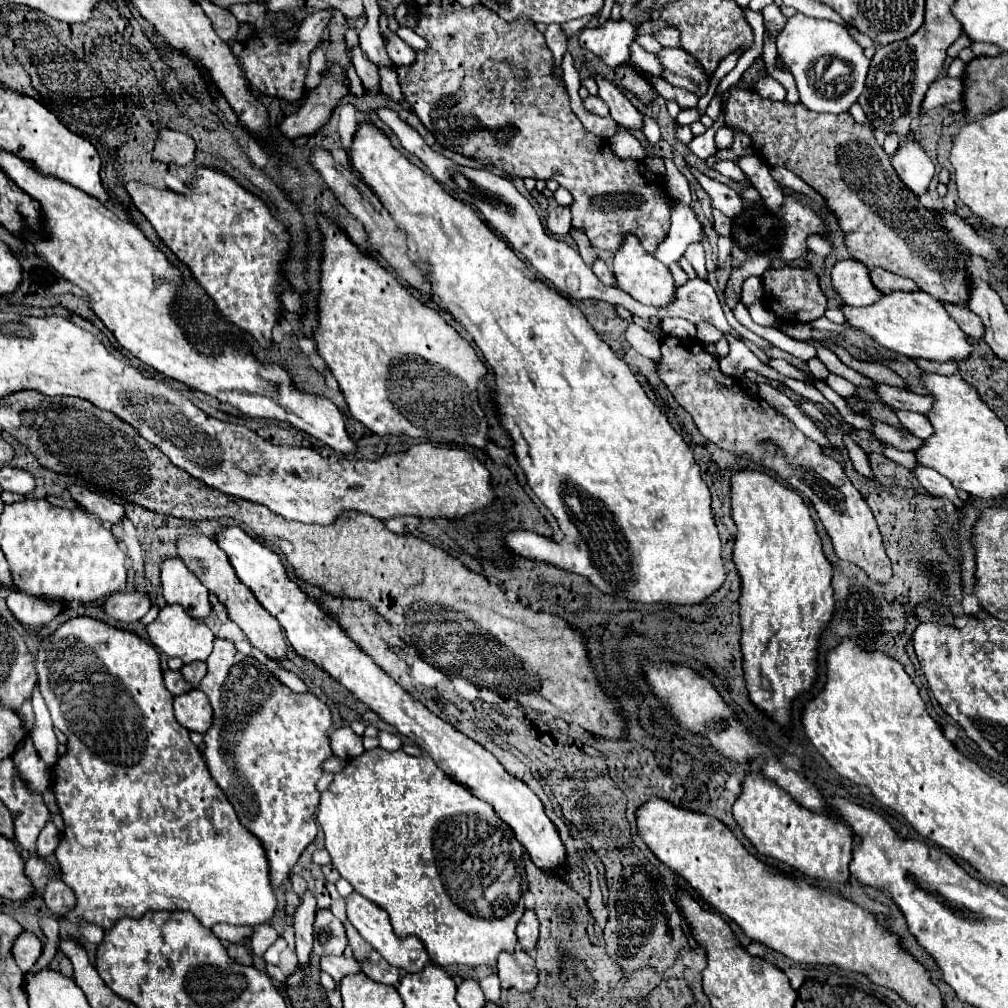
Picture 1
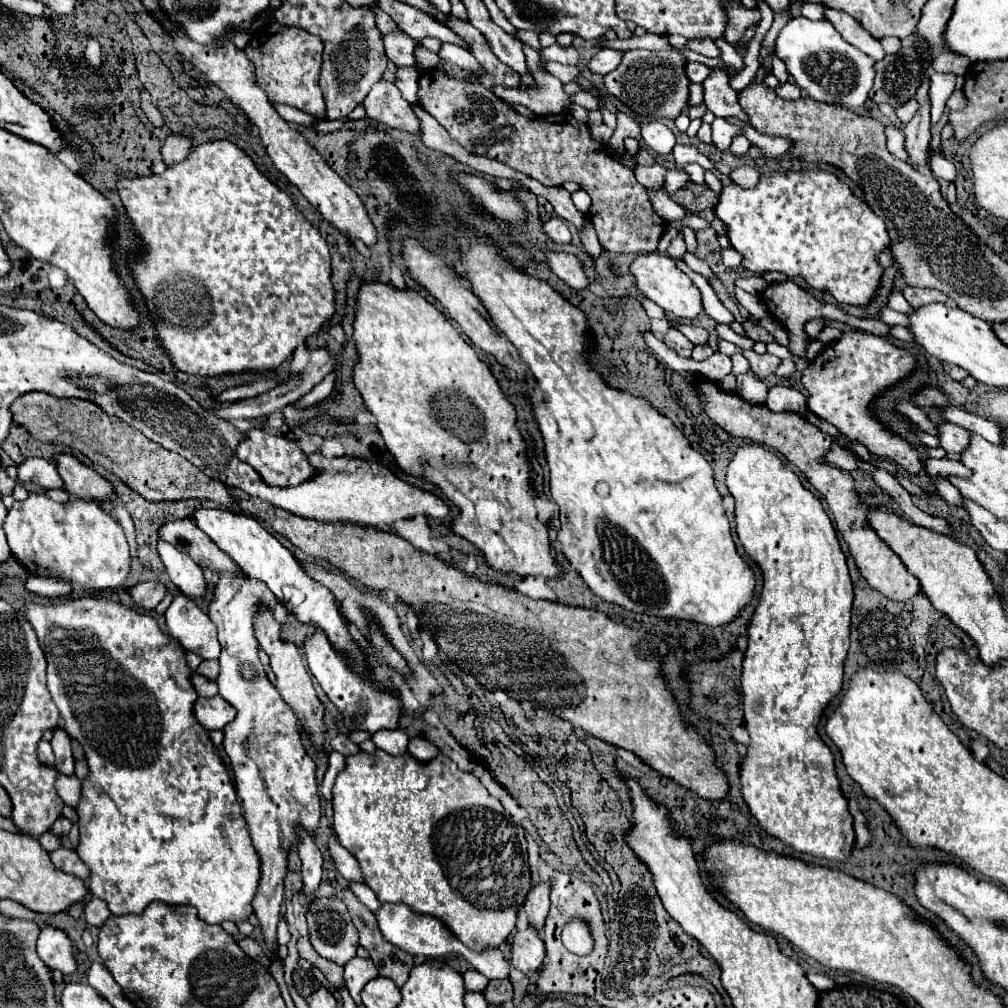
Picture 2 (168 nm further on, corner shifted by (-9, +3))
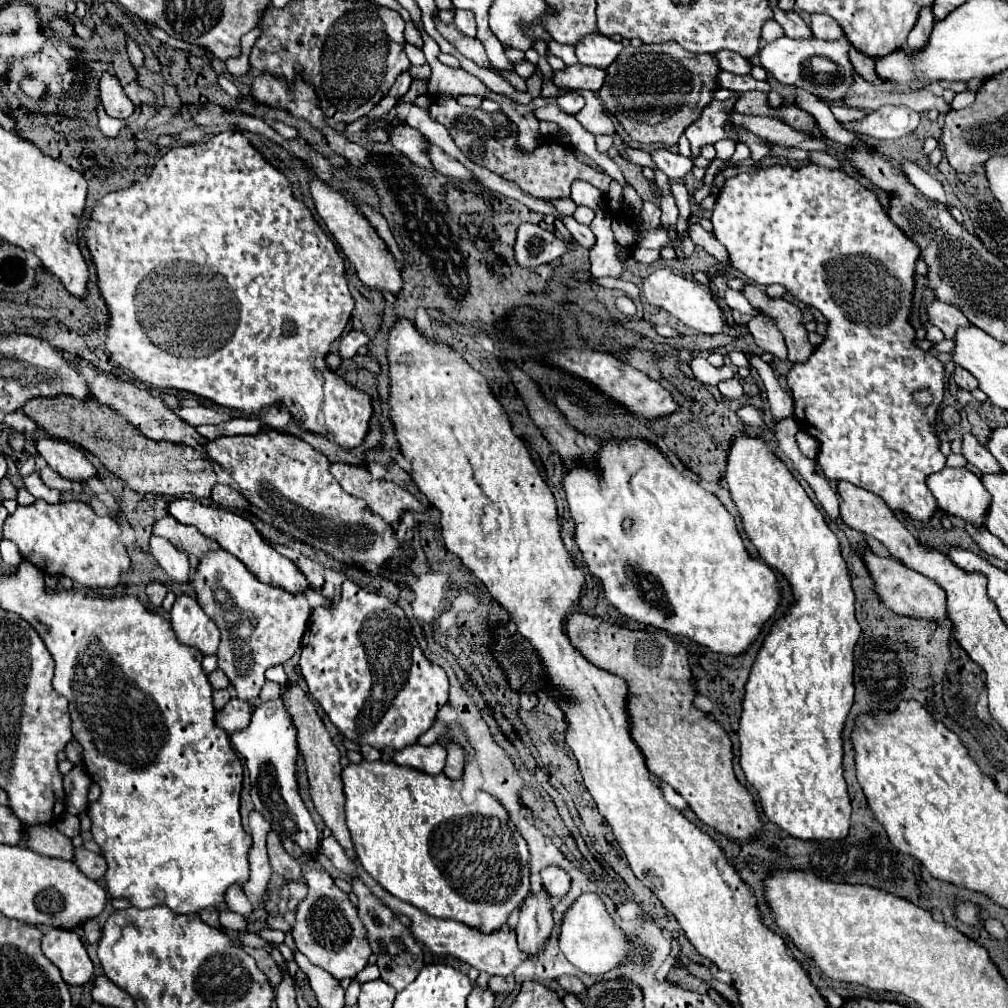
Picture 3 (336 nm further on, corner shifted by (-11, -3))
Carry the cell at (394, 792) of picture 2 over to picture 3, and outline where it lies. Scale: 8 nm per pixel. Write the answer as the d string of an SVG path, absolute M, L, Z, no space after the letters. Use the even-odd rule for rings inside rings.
M382 760L348 764L342 770L342 780L346 794L346 822L356 854L364 870L392 896L414 904L430 916L458 920L484 932L502 928L510 912L528 896L528 846L510 822L506 810L498 800L490 798L490 794L478 792L476 800L466 804L460 796L460 780L450 780L444 774L430 776Z

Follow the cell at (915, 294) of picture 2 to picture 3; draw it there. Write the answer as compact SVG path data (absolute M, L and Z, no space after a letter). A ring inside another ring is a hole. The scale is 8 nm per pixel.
M940 300L932 302L928 306L928 314L930 314L930 320L934 326L938 326L946 338L954 338L956 330L958 328L966 328L970 326L968 318L962 314L960 308L952 306L952 304L944 304Z

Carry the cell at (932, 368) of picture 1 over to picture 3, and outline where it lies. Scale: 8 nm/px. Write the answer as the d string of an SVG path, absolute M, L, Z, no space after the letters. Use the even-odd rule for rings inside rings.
M956 368L954 370L954 380L956 380L956 384L960 386L960 388L964 388L964 390L976 390L978 388L978 380L968 372L968 370L964 370L964 368Z

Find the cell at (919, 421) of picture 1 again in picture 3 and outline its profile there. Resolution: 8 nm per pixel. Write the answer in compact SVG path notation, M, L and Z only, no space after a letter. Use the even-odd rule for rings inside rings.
M966 434L962 438L962 442L964 442L964 446L962 446L964 458L970 464L974 464L980 472L984 472L984 474L1000 474L1002 472L1002 468L998 466L998 460L982 444L978 444L978 440L972 434Z

